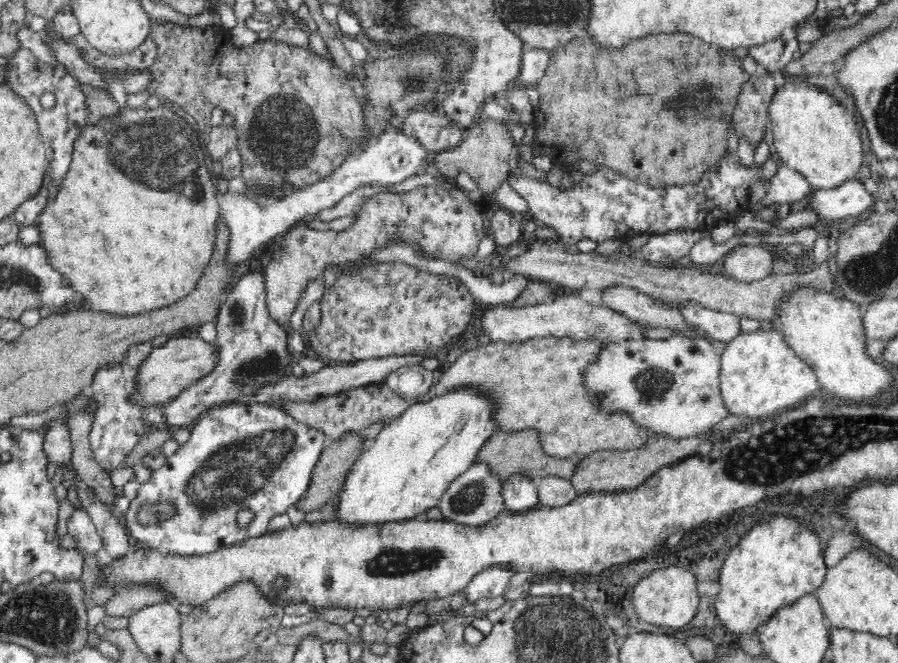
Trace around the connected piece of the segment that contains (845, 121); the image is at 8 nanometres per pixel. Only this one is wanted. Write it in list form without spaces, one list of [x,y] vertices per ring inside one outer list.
[[[813,79],[786,81],[775,90],[769,104],[768,130],[782,163],[800,172],[814,190],[833,189],[855,179],[865,158],[854,112]]]

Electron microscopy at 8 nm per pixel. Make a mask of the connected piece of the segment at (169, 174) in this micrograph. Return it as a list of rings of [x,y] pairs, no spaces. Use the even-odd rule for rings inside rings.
[[[165,103],[156,104],[156,108],[146,108],[144,105],[135,108],[120,106],[119,110],[119,114],[104,116],[104,119],[100,120],[98,124],[88,123],[79,130],[78,136],[74,140],[72,160],[70,160],[68,172],[64,174],[60,186],[56,188],[54,202],[47,202],[32,225],[39,232],[40,242],[38,244],[44,249],[47,263],[68,280],[78,299],[87,307],[92,306],[94,310],[120,312],[120,314],[128,312],[130,315],[132,312],[146,312],[152,308],[172,304],[194,288],[194,284],[202,276],[204,266],[208,264],[214,248],[216,223],[221,217],[218,210],[221,209],[222,195],[217,191],[219,176],[213,172],[213,161],[205,148],[209,141],[208,136],[202,134],[198,140],[198,134],[188,124],[190,119],[186,118],[184,113],[169,110],[168,104]]]

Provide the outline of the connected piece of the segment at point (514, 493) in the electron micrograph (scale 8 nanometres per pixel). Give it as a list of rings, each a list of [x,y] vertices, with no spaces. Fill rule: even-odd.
[[[520,471],[513,472],[503,482],[504,504],[512,511],[525,511],[540,503],[537,480]]]

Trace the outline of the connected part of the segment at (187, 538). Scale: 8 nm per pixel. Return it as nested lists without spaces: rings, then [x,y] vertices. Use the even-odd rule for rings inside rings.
[[[249,400],[212,407],[206,410],[206,414],[191,430],[188,441],[168,457],[161,468],[152,472],[150,480],[141,484],[136,498],[131,500],[129,509],[123,515],[123,526],[138,546],[158,548],[162,553],[184,556],[207,555],[222,548],[230,548],[246,539],[254,539],[254,536],[267,534],[264,533],[264,526],[268,526],[270,518],[286,514],[286,510],[306,494],[314,468],[328,441],[322,429],[298,421],[277,404]],[[164,501],[178,505],[178,514],[166,522],[154,525],[138,521],[140,506]],[[244,506],[252,506],[258,512],[258,518],[248,528],[240,528],[236,518]]]

